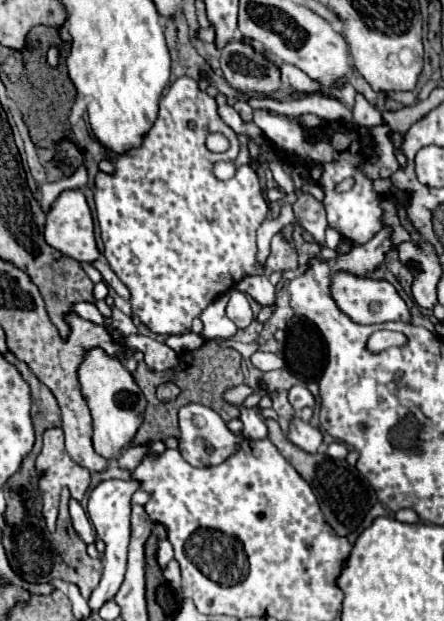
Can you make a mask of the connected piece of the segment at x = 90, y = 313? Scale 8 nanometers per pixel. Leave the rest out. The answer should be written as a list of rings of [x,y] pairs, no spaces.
[[[81,301],[79,305],[75,305],[73,311],[75,311],[79,317],[89,319],[89,321],[93,321],[93,323],[105,323],[105,321],[103,321],[103,315],[99,313],[99,309],[97,309],[95,305],[87,303],[87,301]]]

